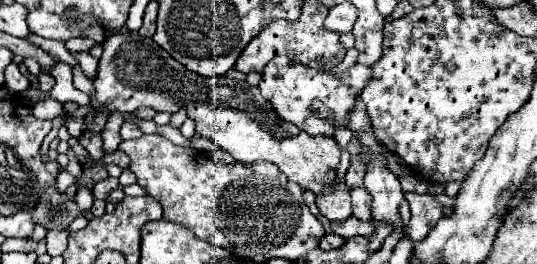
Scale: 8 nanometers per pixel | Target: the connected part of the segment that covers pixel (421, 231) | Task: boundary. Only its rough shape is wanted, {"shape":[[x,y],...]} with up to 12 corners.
{"shape":[[404,193],[410,222],[402,234],[420,242],[444,216],[432,194]]}

